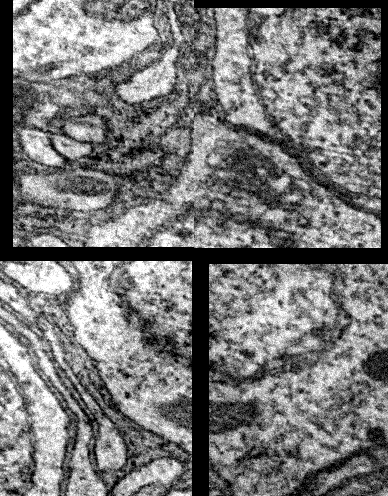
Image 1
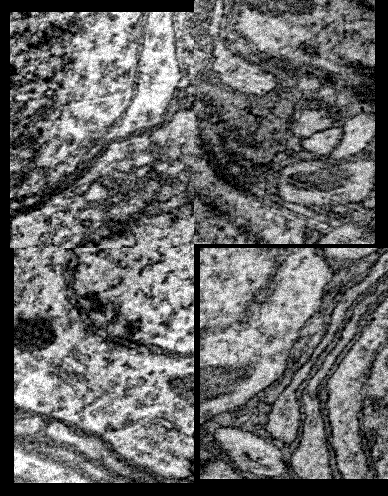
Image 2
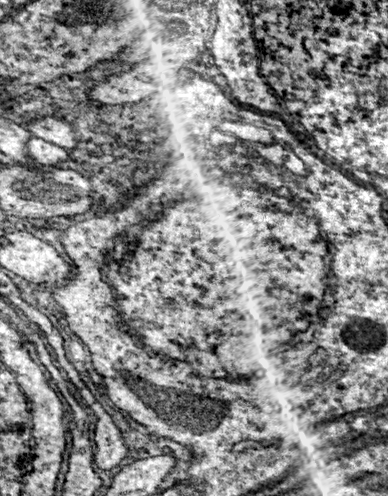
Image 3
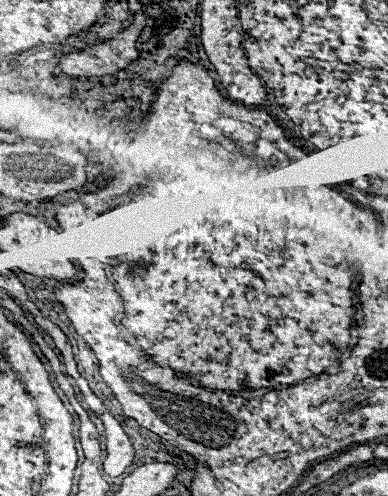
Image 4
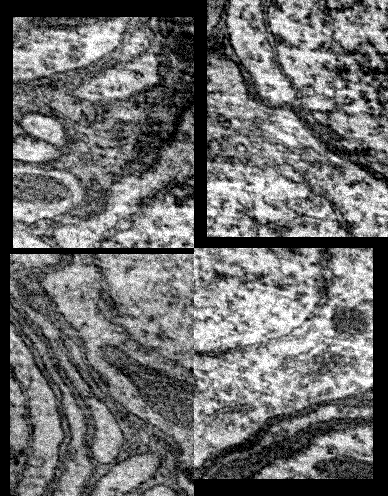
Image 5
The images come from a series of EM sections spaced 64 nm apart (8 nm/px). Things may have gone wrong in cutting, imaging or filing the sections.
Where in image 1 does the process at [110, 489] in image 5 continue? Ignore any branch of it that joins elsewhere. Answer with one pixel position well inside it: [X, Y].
[145, 486]

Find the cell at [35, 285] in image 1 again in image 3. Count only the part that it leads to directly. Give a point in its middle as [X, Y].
[24, 255]

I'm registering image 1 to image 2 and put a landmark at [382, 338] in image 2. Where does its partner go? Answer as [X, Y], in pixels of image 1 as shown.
[7, 368]

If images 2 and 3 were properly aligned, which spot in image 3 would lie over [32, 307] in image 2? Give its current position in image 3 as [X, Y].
[365, 309]

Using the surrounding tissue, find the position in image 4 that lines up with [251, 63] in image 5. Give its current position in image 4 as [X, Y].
[222, 59]

